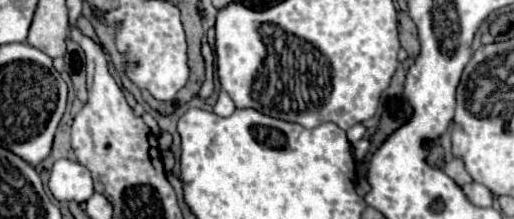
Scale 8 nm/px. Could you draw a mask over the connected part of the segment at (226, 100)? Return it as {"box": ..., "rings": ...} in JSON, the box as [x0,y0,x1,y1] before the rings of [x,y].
{"box":[214,91,236,117],"rings":[[[222,91],[220,97],[218,97],[218,103],[214,105],[214,113],[220,115],[220,117],[230,117],[230,115],[234,113],[234,109],[236,109],[236,107],[234,107],[234,101]]]}

